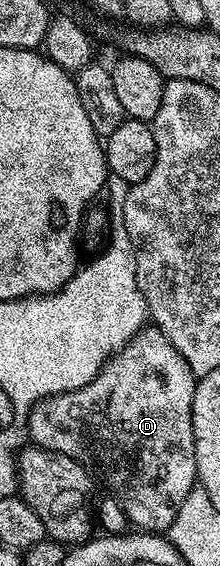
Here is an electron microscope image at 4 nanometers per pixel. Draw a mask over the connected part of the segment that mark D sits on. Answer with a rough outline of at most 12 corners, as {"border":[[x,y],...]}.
{"border":[[156,327],[27,414],[137,531],[198,484],[198,378]]}

